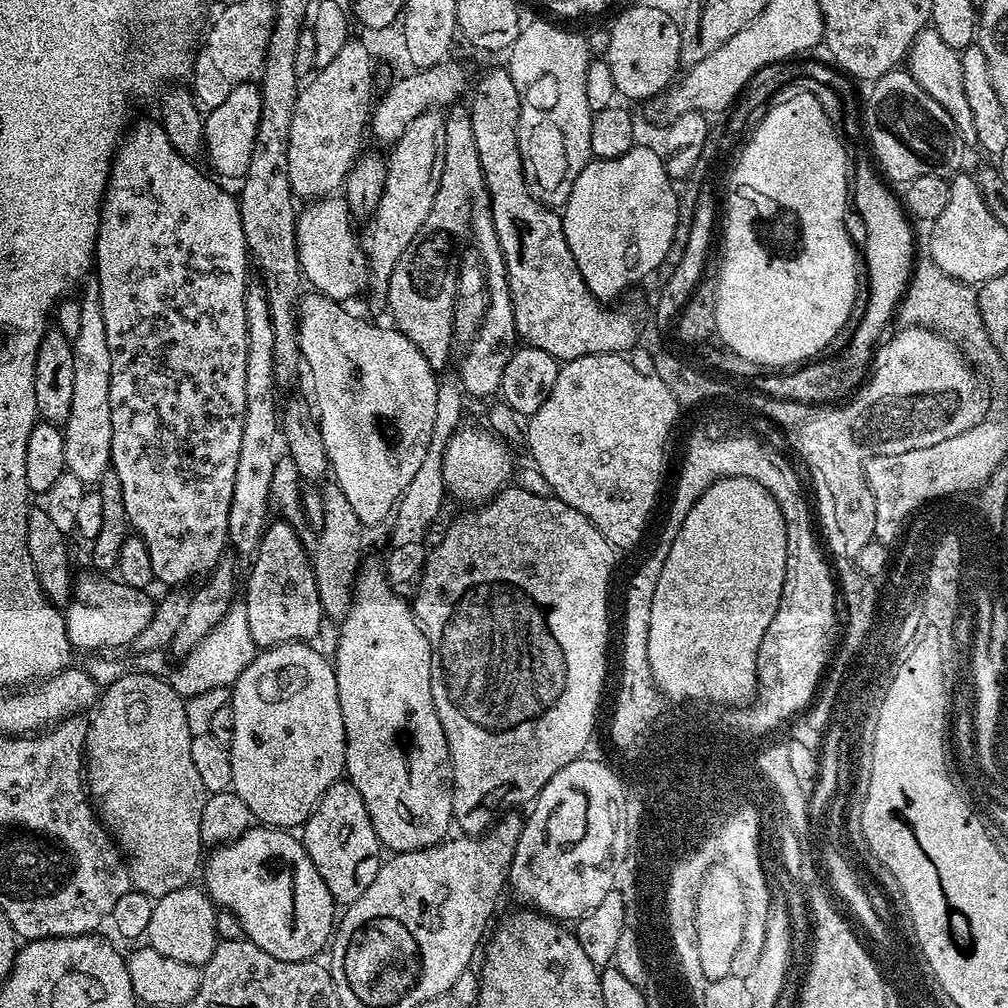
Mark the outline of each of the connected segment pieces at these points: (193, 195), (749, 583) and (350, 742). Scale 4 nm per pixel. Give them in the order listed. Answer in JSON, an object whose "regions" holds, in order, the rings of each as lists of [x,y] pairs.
{"regions":[[[[159,119],[140,120],[135,124],[136,121],[127,129],[112,157],[108,188],[104,191],[104,203],[100,205],[100,229],[94,257],[94,280],[100,286],[102,322],[106,322],[106,343],[110,345],[110,467],[122,481],[122,502],[126,502],[128,522],[131,531],[140,537],[150,554],[153,577],[164,584],[184,584],[187,580],[206,577],[229,547],[227,518],[230,516],[243,416],[246,414],[246,294],[250,283],[250,253],[242,230],[239,199],[219,188],[207,171],[199,172],[189,157],[179,153],[171,145]]],[[[745,476],[734,478],[722,478],[714,482],[690,506],[690,514],[682,522],[678,534],[674,538],[674,546],[670,546],[670,554],[666,554],[666,562],[658,574],[658,586],[654,589],[654,603],[650,605],[650,642],[648,643],[648,657],[650,658],[650,670],[656,679],[656,687],[660,689],[669,701],[676,701],[679,696],[688,693],[689,698],[698,702],[713,700],[717,706],[731,706],[743,697],[750,698],[754,683],[753,667],[755,665],[757,644],[760,640],[760,632],[768,624],[768,616],[772,616],[772,608],[776,608],[776,596],[780,596],[780,572],[784,572],[784,524],[780,524],[782,510],[778,502],[758,482],[754,482]]],[[[383,567],[363,569],[362,575],[357,579],[352,598],[352,605],[348,608],[342,623],[339,625],[340,637],[336,640],[336,656],[334,655],[334,667],[336,681],[338,682],[338,702],[342,706],[342,722],[346,730],[346,758],[344,767],[347,779],[362,794],[362,802],[372,819],[372,825],[376,831],[381,845],[389,853],[413,852],[429,848],[441,843],[449,835],[448,827],[453,827],[452,819],[452,763],[450,762],[450,750],[446,746],[446,734],[442,730],[442,722],[438,722],[438,710],[434,710],[434,694],[430,686],[430,662],[432,651],[430,642],[426,638],[420,622],[416,618],[415,611],[403,600],[403,595],[397,594],[390,587],[386,572]]]]}

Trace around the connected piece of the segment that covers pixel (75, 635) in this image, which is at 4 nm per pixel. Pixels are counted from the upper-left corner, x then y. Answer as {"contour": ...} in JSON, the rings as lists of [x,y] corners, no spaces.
{"contour":[[[92,570],[87,571],[75,577],[71,586],[72,597],[64,612],[66,634],[70,638],[72,647],[76,650],[81,650],[81,648],[124,650],[120,648],[126,647],[127,644],[135,645],[138,634],[142,634],[146,626],[153,624],[158,611],[157,605],[152,605],[147,591],[123,582],[111,584],[107,575],[97,574]]]}

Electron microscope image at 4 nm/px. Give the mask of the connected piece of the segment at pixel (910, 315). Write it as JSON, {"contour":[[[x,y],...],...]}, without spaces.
{"contour":[[[924,258],[921,264],[919,261],[912,279],[908,281],[908,291],[900,301],[898,316],[899,319],[904,319],[905,325],[934,328],[937,332],[943,332],[945,336],[961,342],[963,351],[969,357],[984,356],[990,352],[977,289],[973,285],[950,278],[930,258]]]}

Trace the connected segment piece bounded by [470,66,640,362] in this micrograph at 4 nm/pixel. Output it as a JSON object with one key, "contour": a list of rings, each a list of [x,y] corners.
{"contour":[[[507,67],[490,69],[477,82],[476,92],[477,96],[470,103],[474,146],[478,146],[484,184],[488,188],[488,199],[492,206],[492,225],[498,234],[498,242],[502,246],[506,262],[508,293],[512,296],[517,337],[527,347],[546,350],[546,354],[561,362],[582,358],[586,354],[624,354],[635,349],[638,344],[636,339],[640,336],[635,310],[609,306],[588,293],[586,282],[574,262],[574,254],[570,254],[561,213],[538,200],[528,186],[528,180],[524,176],[524,163],[520,157],[520,139],[516,133],[520,121],[520,95]]]}

